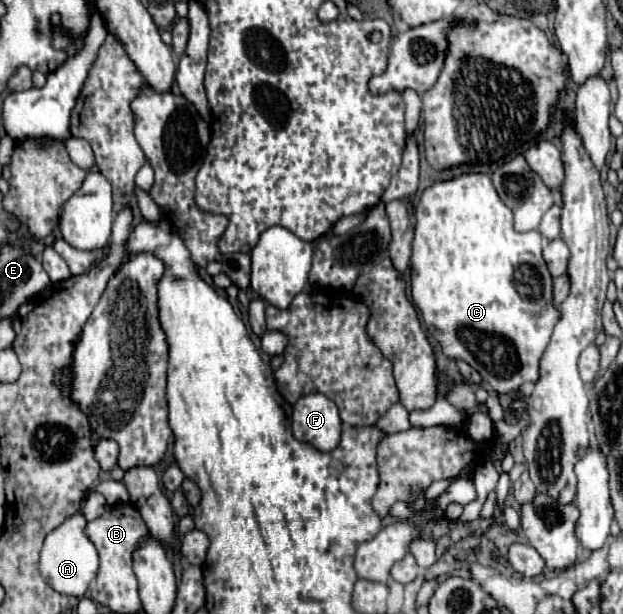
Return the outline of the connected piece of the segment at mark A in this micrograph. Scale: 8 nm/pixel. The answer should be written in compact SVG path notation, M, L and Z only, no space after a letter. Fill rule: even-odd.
M82 512L68 516L60 526L56 526L46 536L42 552L40 552L40 572L46 580L46 584L66 596L82 598L98 572L98 552L96 552L94 544L90 542L90 538L84 534L86 524L88 522Z

